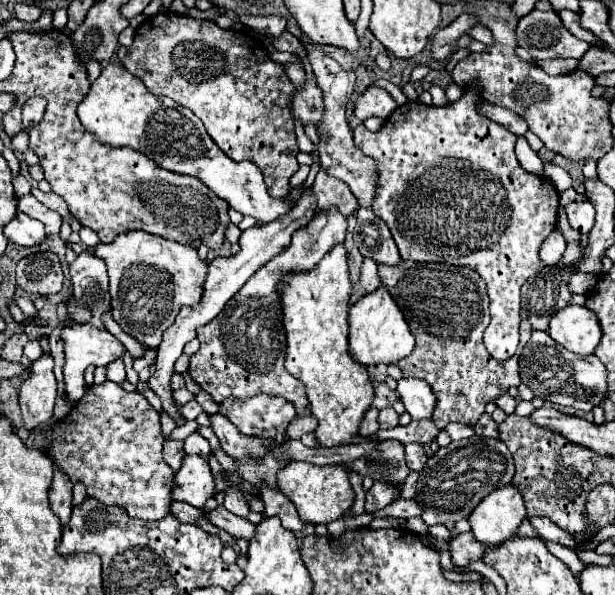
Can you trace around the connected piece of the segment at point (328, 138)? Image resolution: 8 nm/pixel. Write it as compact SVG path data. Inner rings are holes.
M307 44L307 50L309 50L309 62L311 62L315 78L317 78L317 86L323 92L323 106L325 106L323 122L319 122L319 126L317 126L317 130L319 130L319 148L317 148L317 152L321 156L321 166L323 166L323 170L327 170L327 174L331 174L333 178L339 178L341 182L345 182L363 208L369 208L371 202L375 200L379 172L377 172L375 160L367 158L353 144L353 134L351 134L351 128L349 128L347 118L345 118L345 106L347 106L347 102L349 102L349 98L353 94L355 74L345 72L333 58L325 56L321 48Z

